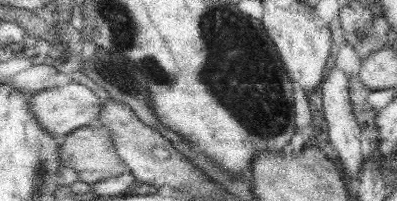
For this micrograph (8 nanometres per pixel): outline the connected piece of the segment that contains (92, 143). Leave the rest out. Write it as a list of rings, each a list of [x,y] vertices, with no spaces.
[[[92,120],[86,126],[72,130],[70,134],[59,138],[58,157],[60,157],[61,166],[72,168],[73,171],[76,171],[78,181],[87,185],[128,172],[112,147],[110,131],[102,126],[98,120]]]

